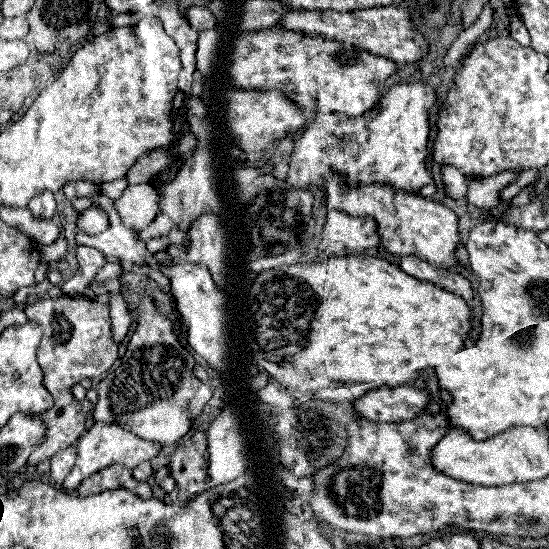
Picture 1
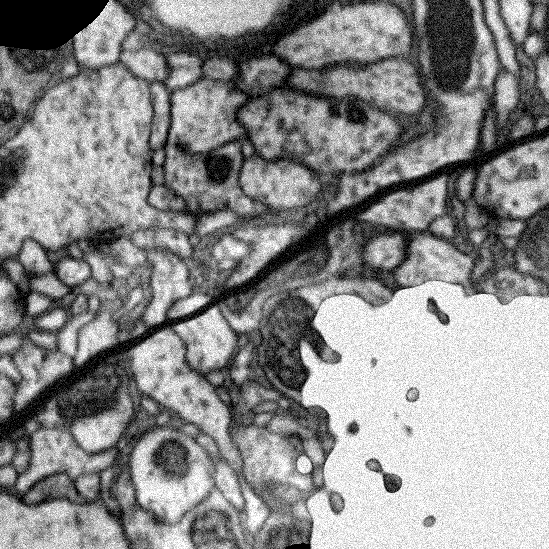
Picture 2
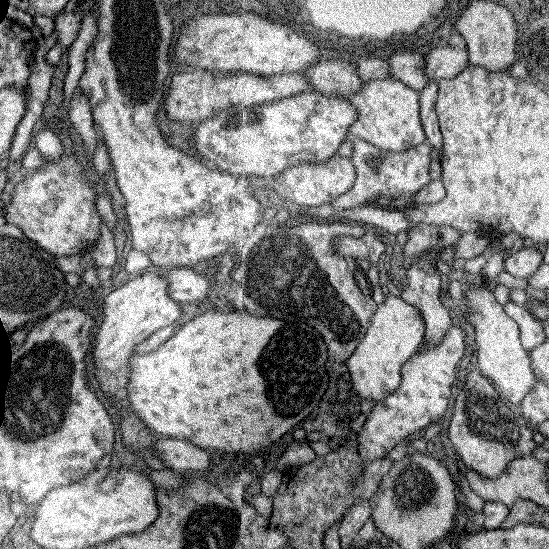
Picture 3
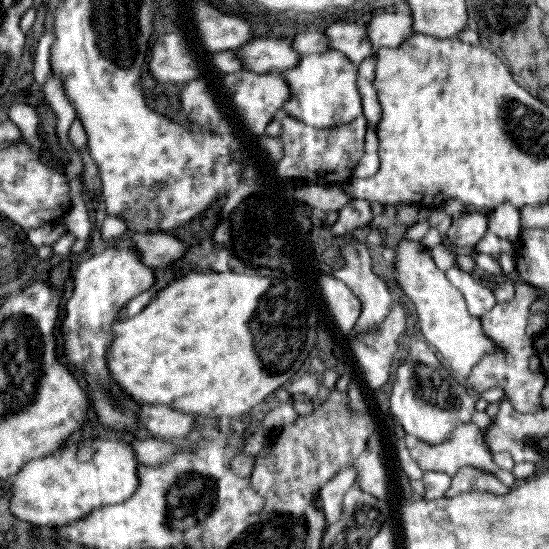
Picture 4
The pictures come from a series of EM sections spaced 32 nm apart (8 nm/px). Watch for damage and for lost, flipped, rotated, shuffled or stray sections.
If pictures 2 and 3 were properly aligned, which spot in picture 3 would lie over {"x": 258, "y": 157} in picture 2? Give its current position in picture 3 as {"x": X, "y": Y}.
{"x": 333, "y": 155}

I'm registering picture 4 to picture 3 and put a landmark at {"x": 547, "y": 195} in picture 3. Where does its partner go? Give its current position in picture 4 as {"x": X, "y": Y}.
{"x": 491, "y": 159}

